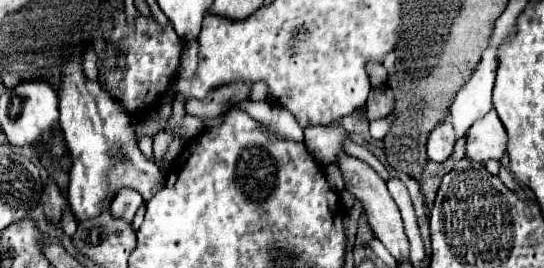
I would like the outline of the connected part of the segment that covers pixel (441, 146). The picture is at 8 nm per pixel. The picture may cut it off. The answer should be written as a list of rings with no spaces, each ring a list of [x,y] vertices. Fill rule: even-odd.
[[[444,121],[444,125],[438,125],[434,129],[434,133],[430,133],[428,157],[436,163],[446,161],[454,153],[454,143],[456,143],[454,127],[452,127],[450,121]]]

